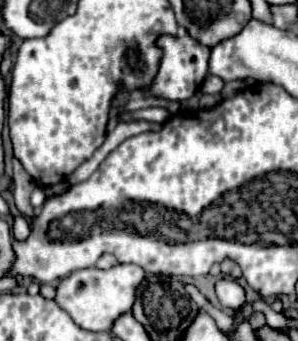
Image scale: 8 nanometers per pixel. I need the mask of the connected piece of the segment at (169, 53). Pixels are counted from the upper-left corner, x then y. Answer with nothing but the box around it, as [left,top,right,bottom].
[145,29,209,101]

